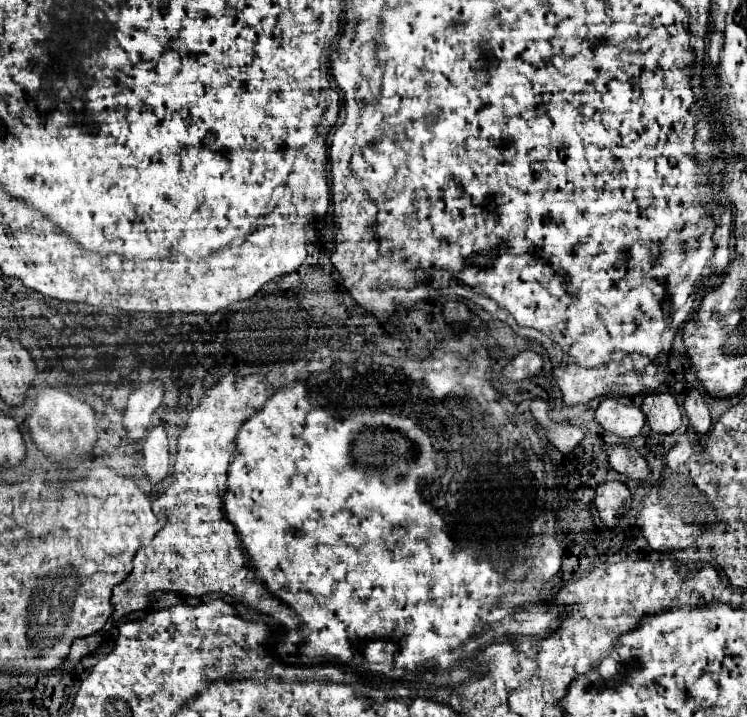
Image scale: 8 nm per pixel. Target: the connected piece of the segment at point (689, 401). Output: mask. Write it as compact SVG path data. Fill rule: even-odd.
M691 391L683 403L685 413L689 417L689 423L693 425L693 429L703 435L709 431L711 427L711 415L709 415L709 407L703 399L703 395L699 391Z

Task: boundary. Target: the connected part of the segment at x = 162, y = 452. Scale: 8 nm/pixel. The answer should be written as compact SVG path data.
M161 425L149 429L147 437L143 439L143 459L147 477L153 483L161 483L169 473L169 443Z

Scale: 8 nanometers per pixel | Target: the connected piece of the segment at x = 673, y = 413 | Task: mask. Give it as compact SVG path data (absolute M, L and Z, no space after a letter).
M649 393L643 399L641 409L645 411L651 429L657 433L673 433L681 427L677 397L671 393Z

